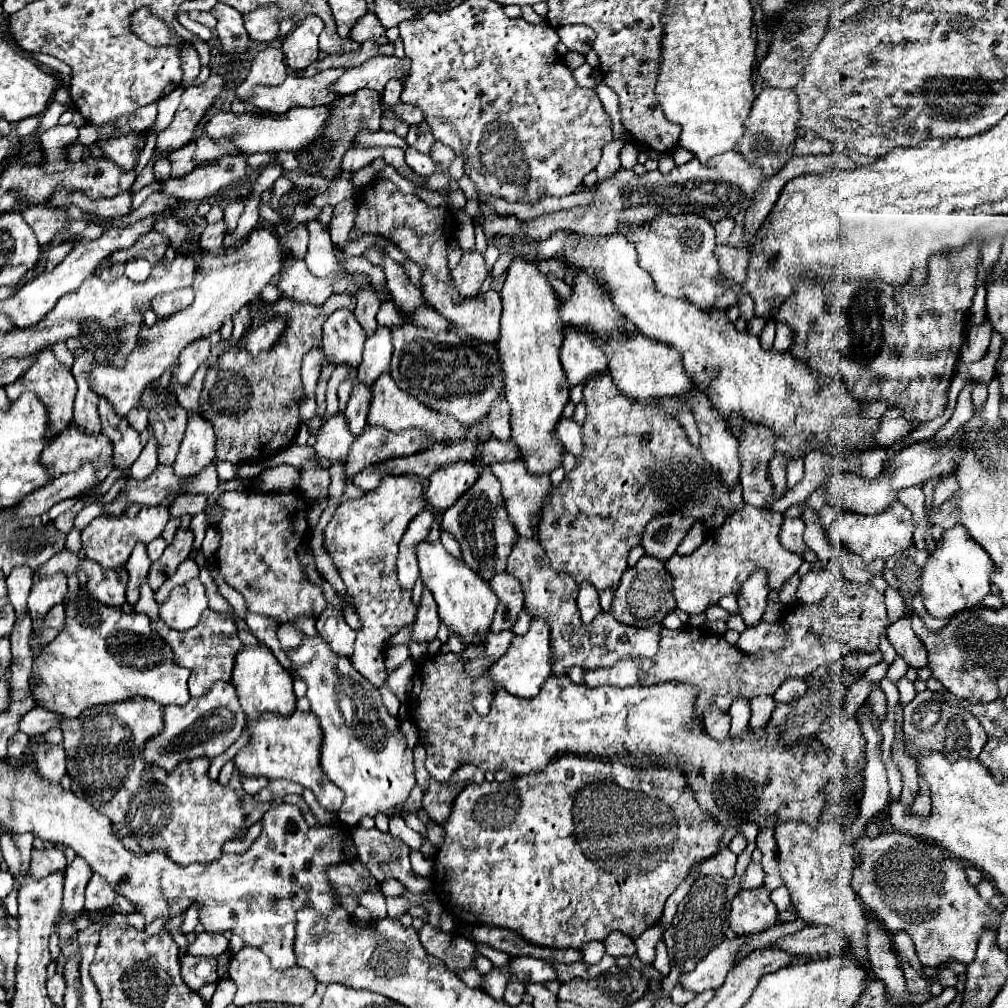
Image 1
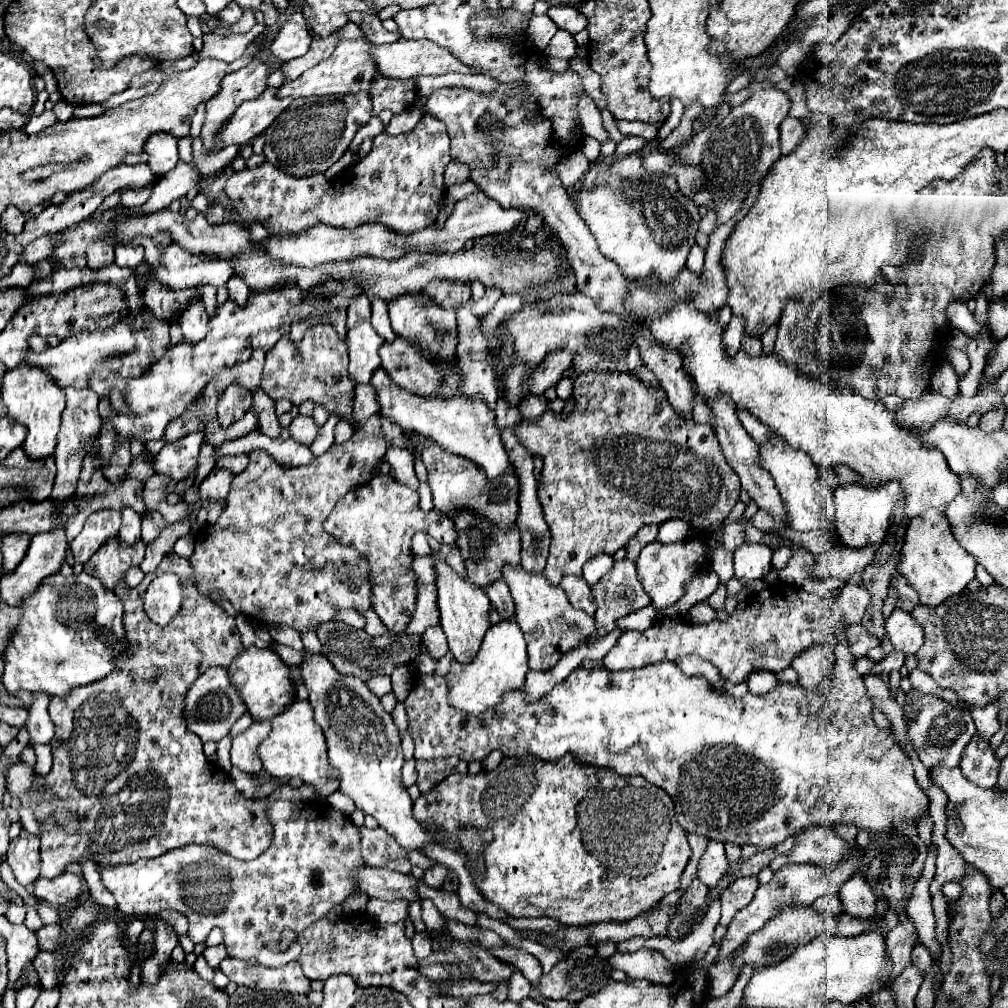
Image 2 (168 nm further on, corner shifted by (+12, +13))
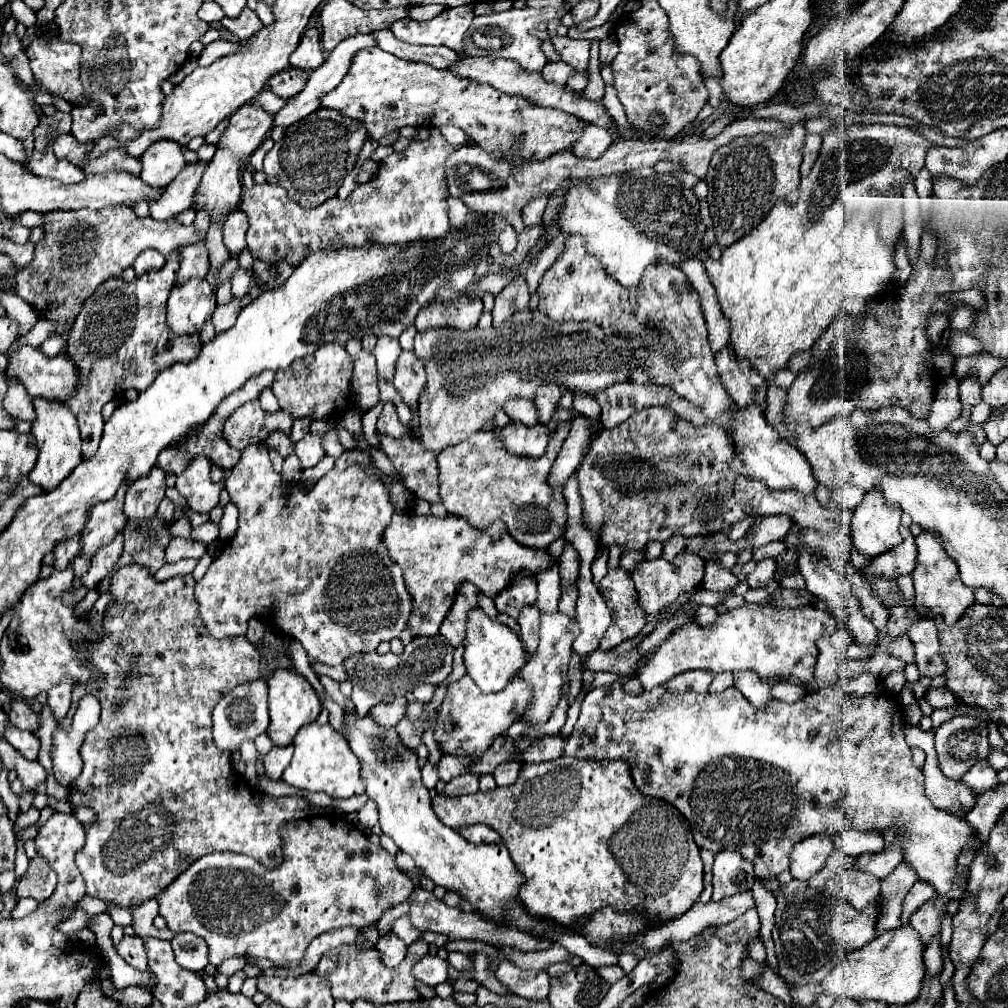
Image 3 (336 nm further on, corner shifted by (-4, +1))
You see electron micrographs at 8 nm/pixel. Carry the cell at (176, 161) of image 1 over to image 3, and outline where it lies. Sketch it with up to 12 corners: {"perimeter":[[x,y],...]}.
{"perimeter":[[158,140],[140,156],[140,178],[168,186],[186,166],[182,146]]}

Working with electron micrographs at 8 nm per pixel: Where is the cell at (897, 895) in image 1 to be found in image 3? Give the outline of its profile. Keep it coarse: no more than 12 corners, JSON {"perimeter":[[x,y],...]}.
{"perimeter":[[830,834],[792,848],[790,872],[808,880],[834,852]]}

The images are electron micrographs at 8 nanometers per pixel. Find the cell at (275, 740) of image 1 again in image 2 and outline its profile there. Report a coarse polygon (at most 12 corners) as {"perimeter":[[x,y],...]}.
{"perimeter":[[296,700],[258,746],[264,770],[338,790],[312,706]]}

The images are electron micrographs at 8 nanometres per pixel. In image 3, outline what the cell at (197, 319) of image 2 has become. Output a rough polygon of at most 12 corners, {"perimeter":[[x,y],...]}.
{"perimeter":[[238,298],[218,306],[212,314],[216,332],[236,324],[242,306]]}

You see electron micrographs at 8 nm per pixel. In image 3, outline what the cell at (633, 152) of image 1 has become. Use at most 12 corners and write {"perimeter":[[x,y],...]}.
{"perimeter":[[550,38],[564,62],[576,70],[588,70],[588,40]]}

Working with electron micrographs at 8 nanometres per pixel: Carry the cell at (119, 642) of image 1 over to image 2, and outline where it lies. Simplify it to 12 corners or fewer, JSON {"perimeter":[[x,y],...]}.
{"perimeter":[[86,572],[42,580],[4,686],[66,698],[130,650],[124,606]]}

